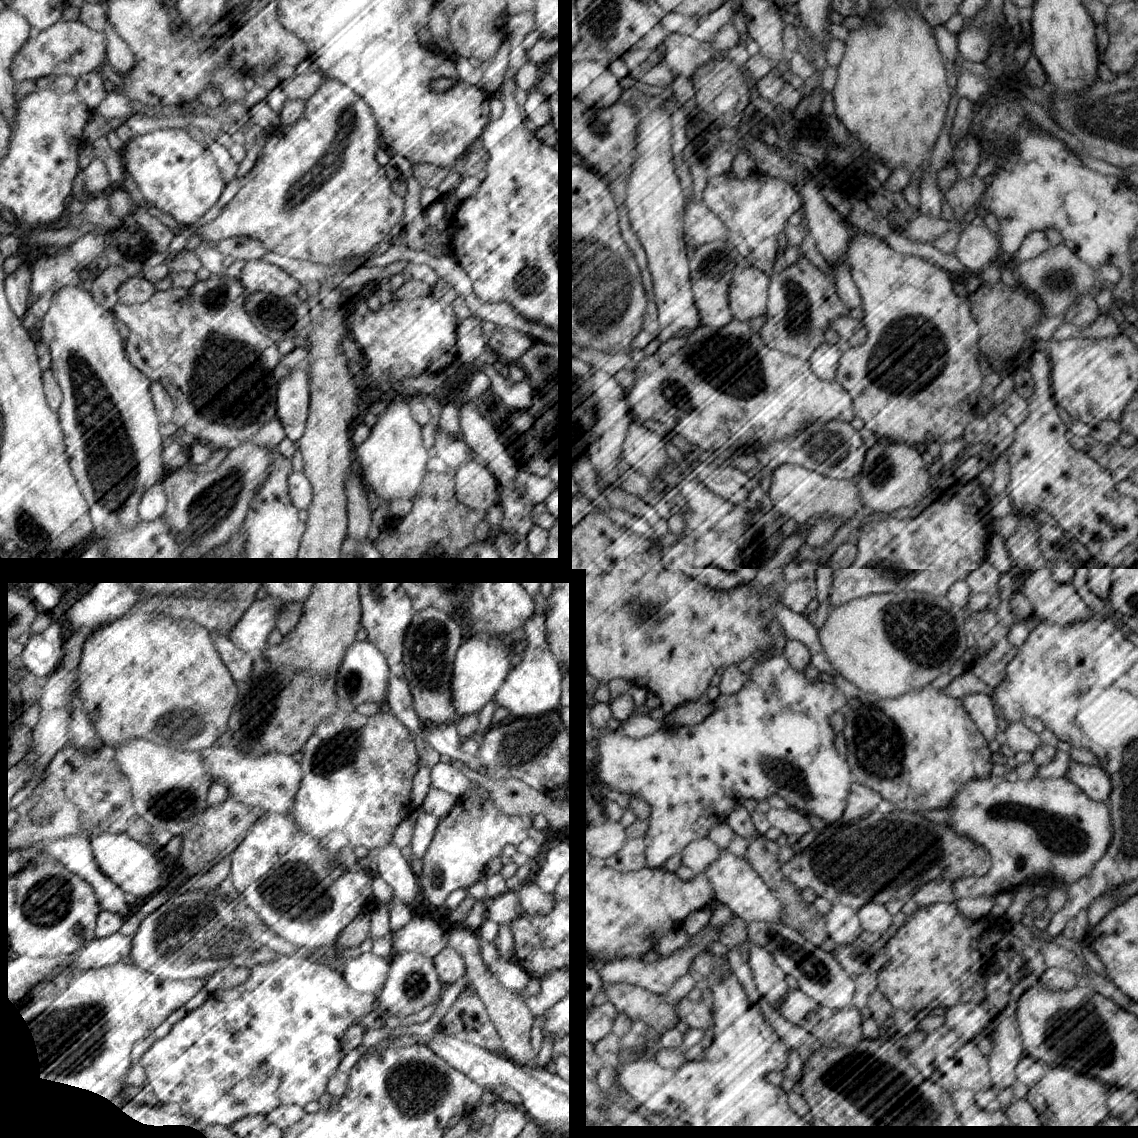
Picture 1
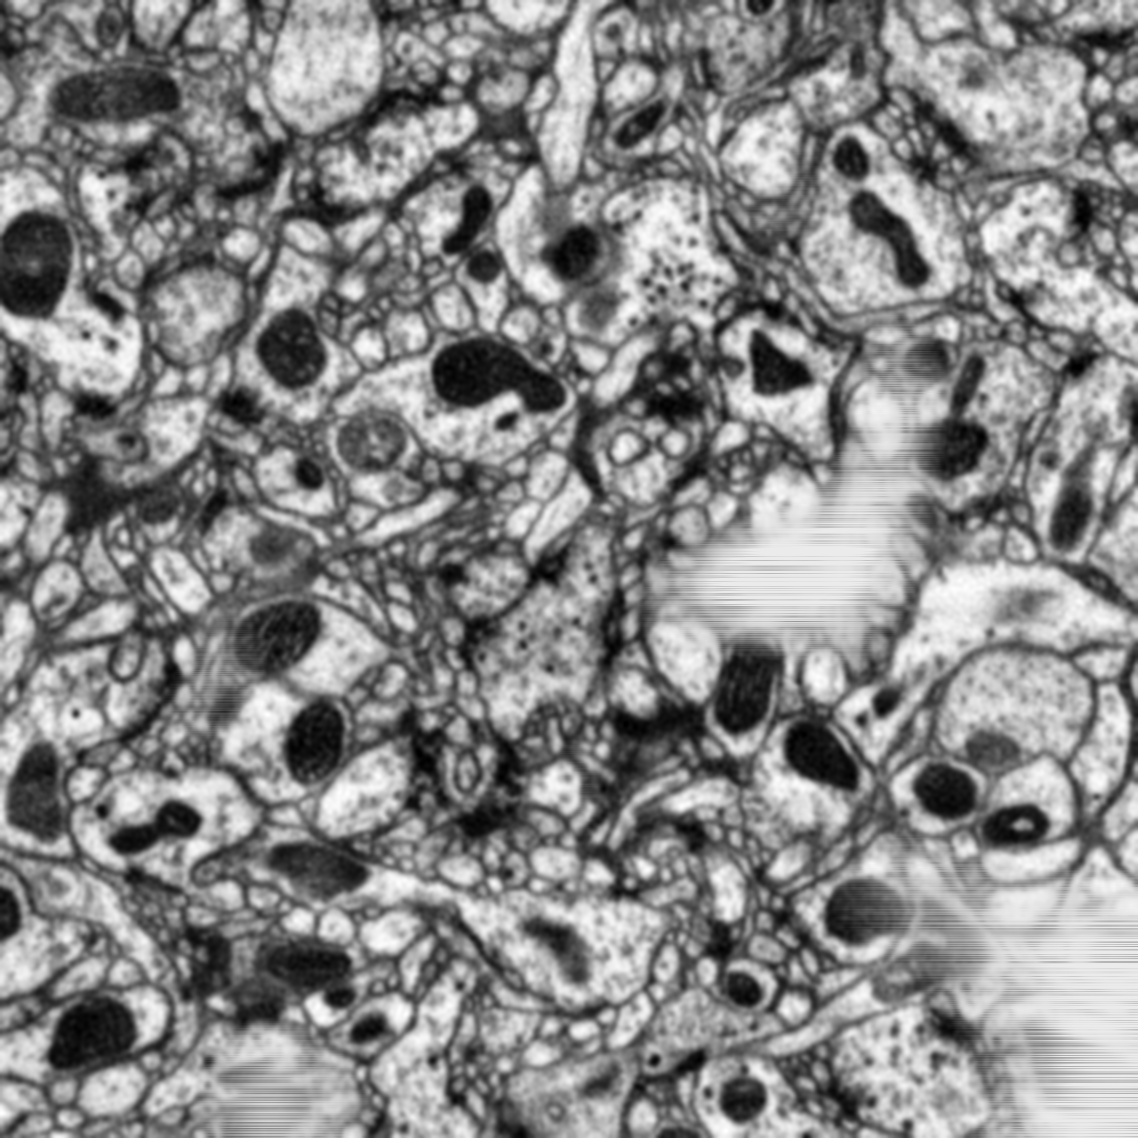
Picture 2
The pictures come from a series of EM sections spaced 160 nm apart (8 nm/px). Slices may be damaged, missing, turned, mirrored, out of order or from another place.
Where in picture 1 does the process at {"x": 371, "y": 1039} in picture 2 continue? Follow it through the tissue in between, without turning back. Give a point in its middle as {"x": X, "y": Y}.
{"x": 846, "y": 1027}

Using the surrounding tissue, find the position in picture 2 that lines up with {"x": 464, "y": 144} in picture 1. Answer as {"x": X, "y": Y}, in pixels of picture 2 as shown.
{"x": 733, "y": 179}

